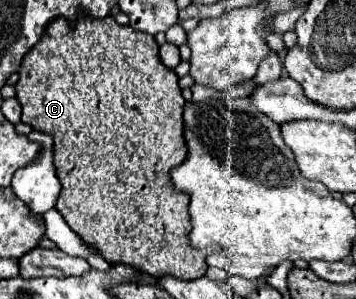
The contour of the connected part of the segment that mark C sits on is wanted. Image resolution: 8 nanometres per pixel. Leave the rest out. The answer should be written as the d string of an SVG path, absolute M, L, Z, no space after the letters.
M82 17L76 21L74 29L70 29L68 21L56 19L44 31L40 43L36 43L34 49L26 53L18 73L20 73L20 81L16 83L16 93L18 93L16 99L22 105L22 121L32 125L38 131L46 131L54 139L54 167L56 167L58 179L62 183L62 191L56 201L56 209L58 209L58 213L62 213L64 221L70 223L70 229L74 233L78 233L86 241L86 245L102 251L102 257L110 265L116 265L118 261L122 261L122 265L134 265L134 269L142 269L144 275L150 275L156 279L160 279L164 275L172 275L176 279L188 281L188 279L198 279L198 277L206 275L206 271L208 271L208 265L204 261L206 255L202 251L194 249L188 241L188 231L190 231L188 201L190 201L190 197L188 197L188 193L178 191L170 179L170 171L174 167L178 167L182 161L186 161L186 153L188 153L186 141L184 141L184 121L182 121L182 111L184 111L186 101L180 93L176 73L162 65L154 37L148 33L134 31L128 25L122 27L112 17L106 17L106 19Z

